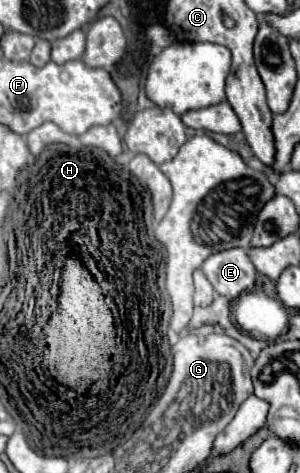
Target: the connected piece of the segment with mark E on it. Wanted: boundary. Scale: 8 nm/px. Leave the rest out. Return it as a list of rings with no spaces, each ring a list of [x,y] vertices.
[[[244,248],[222,250],[208,256],[202,264],[202,272],[212,288],[226,298],[236,298],[254,288],[256,268]]]

